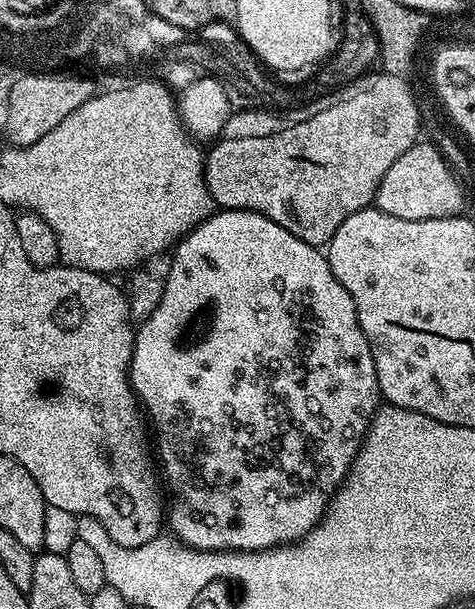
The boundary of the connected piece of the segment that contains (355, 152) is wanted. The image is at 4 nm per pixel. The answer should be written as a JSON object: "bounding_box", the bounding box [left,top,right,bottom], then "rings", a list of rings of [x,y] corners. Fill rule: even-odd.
{"bounding_box":[204,79,415,248],"rings":[[[393,79],[378,81],[369,94],[345,102],[345,106],[329,110],[329,114],[321,114],[321,118],[313,118],[313,122],[289,130],[289,134],[278,132],[263,139],[222,137],[213,144],[218,146],[211,147],[204,155],[205,183],[218,207],[258,210],[275,220],[275,224],[283,224],[283,228],[299,236],[299,240],[307,240],[307,244],[321,248],[335,236],[339,224],[343,224],[347,216],[366,209],[376,199],[379,184],[383,176],[387,176],[387,168],[412,147],[409,139],[413,136],[415,121],[407,86]]]}

